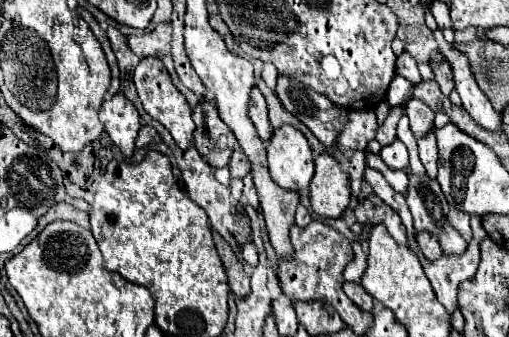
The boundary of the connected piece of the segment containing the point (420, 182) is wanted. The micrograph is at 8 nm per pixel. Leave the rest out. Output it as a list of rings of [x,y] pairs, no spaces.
[[[407,172],[407,176],[409,176],[409,186],[405,198],[413,214],[417,232],[427,230],[435,234],[441,242],[443,254],[463,252],[463,248],[467,248],[467,242],[447,222],[449,204],[447,200],[443,200],[439,182],[427,178],[425,174]]]

